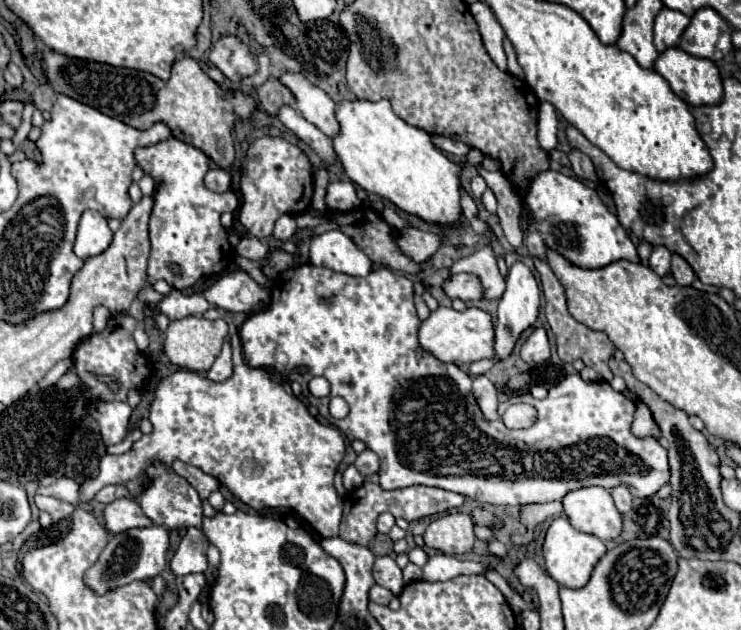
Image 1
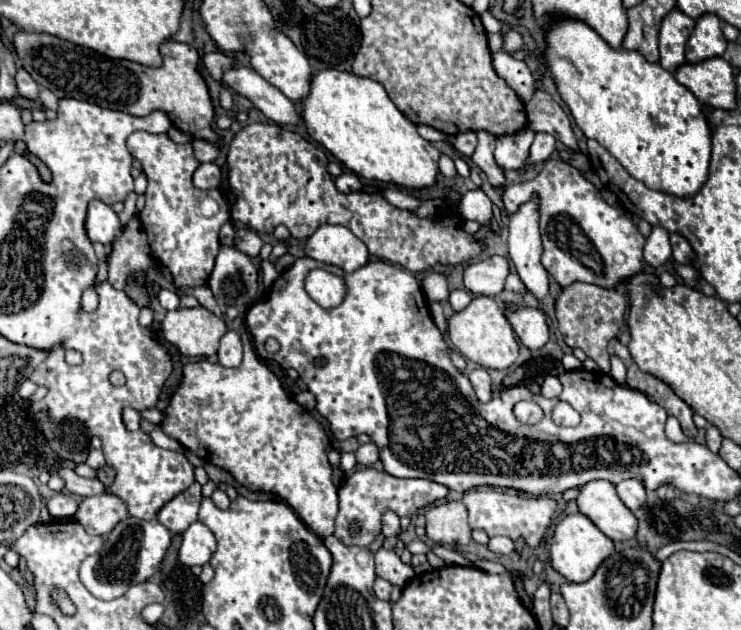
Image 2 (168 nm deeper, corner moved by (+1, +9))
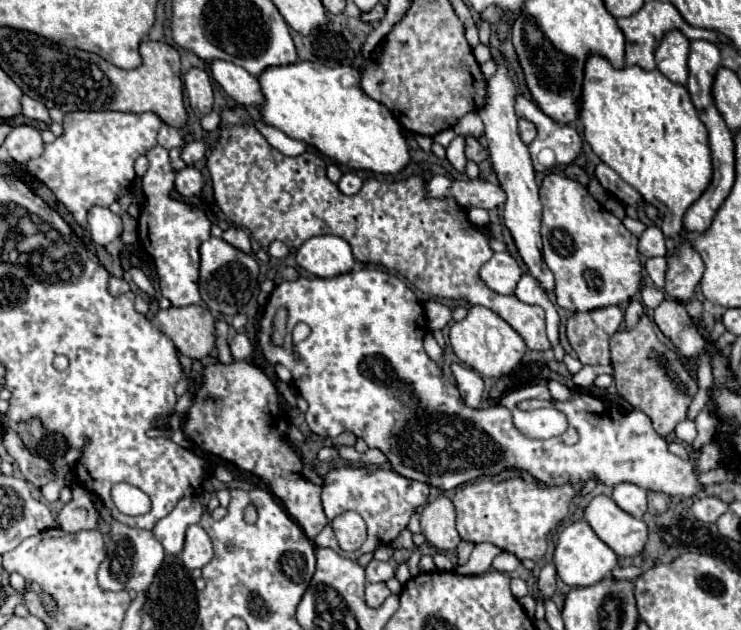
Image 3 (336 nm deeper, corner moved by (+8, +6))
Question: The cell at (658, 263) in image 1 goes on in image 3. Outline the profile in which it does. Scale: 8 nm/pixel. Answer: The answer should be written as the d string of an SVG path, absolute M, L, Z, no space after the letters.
M650 225L638 243L638 251L644 257L664 257L666 255L666 245L664 245L664 233L660 231L660 227Z

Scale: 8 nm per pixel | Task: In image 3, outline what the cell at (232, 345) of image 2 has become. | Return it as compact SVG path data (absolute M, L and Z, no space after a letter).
M238 333L238 335L230 341L230 351L232 351L232 357L234 357L236 361L246 359L246 357L250 357L250 353L252 353L252 341L250 341L244 333Z

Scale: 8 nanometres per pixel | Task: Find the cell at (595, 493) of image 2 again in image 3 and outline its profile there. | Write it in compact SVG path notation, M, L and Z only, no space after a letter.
M598 495L586 507L586 521L594 533L620 557L636 557L648 541L648 525L622 511L610 497Z

